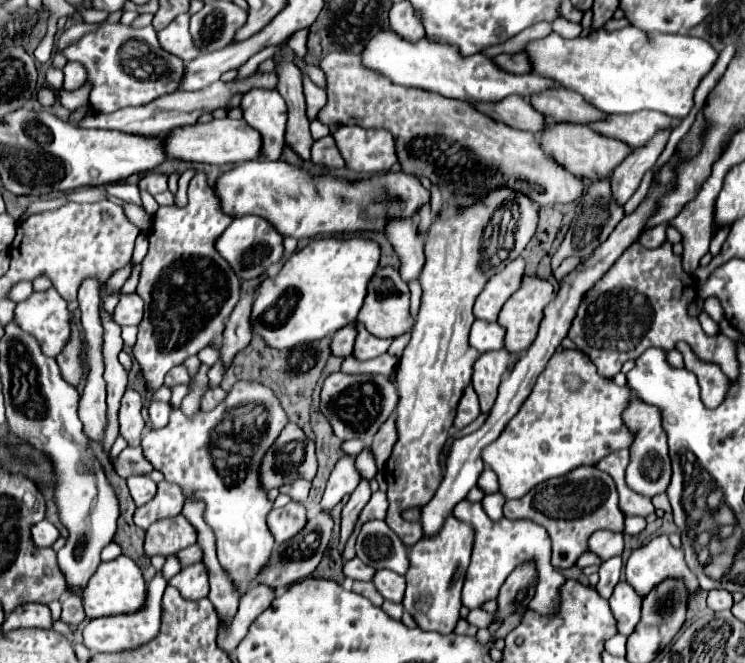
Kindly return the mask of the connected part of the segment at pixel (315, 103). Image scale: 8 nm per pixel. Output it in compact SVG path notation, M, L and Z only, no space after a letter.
M308 75L302 77L302 83L304 83L304 97L306 97L306 113L310 119L316 119L318 111L326 105L326 91L316 87Z

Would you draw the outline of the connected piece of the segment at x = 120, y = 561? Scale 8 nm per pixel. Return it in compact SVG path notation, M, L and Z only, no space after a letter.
M120 555L114 561L100 563L94 577L90 577L88 585L76 591L76 595L82 597L84 611L88 619L94 617L106 617L106 615L120 615L120 613L134 613L144 605L146 597L146 585L142 579L140 567L126 555Z

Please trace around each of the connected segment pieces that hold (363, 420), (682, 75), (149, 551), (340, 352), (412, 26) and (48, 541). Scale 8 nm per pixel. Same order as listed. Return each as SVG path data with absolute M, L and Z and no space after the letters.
M342 371L330 373L320 391L320 413L332 425L338 439L362 439L372 443L380 425L390 417L398 403L396 385L386 375L346 375Z
M628 25L618 31L596 31L588 37L564 39L558 33L550 33L546 39L532 41L526 47L530 61L534 65L534 73L558 81L562 87L580 93L588 103L602 109L608 115L614 113L638 113L644 109L660 111L676 119L684 119L694 109L694 91L702 77L714 67L718 59L718 51L706 45L706 41L698 41L698 37L690 35L654 35L646 37L640 29Z
M178 515L178 517L158 519L148 527L144 551L148 557L154 555L170 557L194 543L196 543L196 529L184 519L184 515Z
M346 325L346 327L338 329L336 335L330 341L330 353L336 355L336 357L348 357L348 355L352 355L354 337L356 337L356 331L354 331L352 325Z
M408 1L392 5L390 29L394 29L394 33L406 37L406 41L418 41L418 37L424 37L424 27L422 27L420 19L414 15L414 9Z
M46 519L32 527L32 541L38 547L52 547L52 543L58 539L58 535L60 535L58 529Z

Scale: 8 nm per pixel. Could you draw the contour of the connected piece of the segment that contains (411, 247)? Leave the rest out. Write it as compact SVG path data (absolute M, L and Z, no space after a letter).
M396 219L386 225L386 237L400 255L400 273L404 281L420 275L424 263L424 239L418 235L414 219Z

